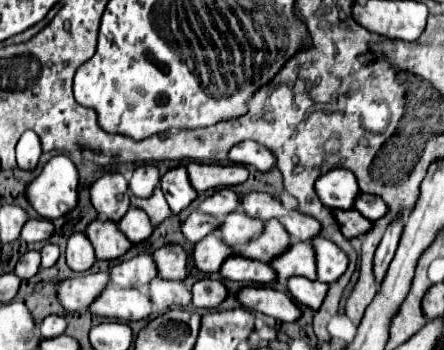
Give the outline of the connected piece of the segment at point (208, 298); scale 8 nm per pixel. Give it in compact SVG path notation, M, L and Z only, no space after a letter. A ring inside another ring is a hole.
M199 280L193 284L193 306L197 308L217 308L227 298L227 288L219 280Z

